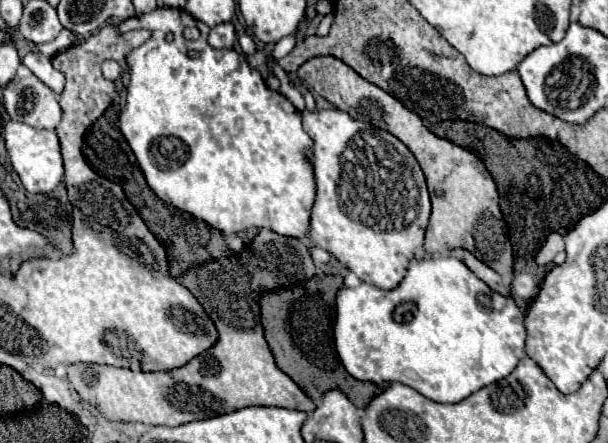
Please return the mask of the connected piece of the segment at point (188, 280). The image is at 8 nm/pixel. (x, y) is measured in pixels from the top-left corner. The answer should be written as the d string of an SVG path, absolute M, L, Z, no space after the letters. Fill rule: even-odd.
M260 229L252 247L244 247L230 257L190 267L180 279L216 325L218 339L212 349L206 349L200 357L194 357L180 369L156 373L96 363L74 363L68 367L68 381L76 393L94 405L104 417L126 423L140 421L144 425L176 427L248 405L286 407L310 413L314 403L274 363L260 325L258 297L266 289L294 285L310 279L314 273L310 251L300 239Z

